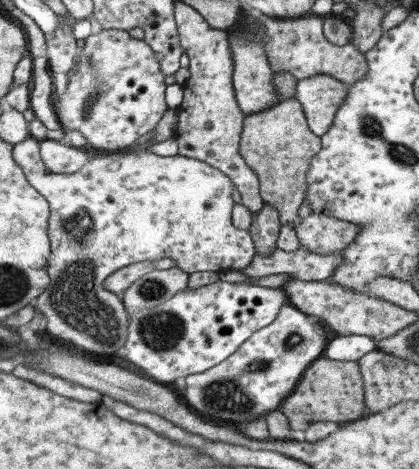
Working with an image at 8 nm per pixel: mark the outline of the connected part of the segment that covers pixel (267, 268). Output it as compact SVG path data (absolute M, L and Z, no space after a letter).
M299 246L296 251L291 252L281 249L275 249L268 255L256 252L248 266L237 271L253 278L253 284L258 278L269 274L292 275L293 279L305 282L325 281L332 275L341 259L339 250L329 254L314 254L304 246Z

